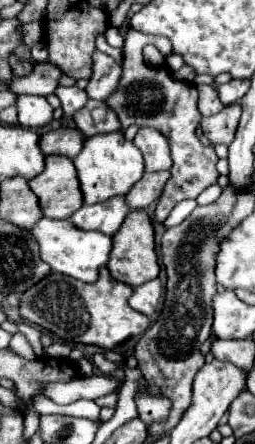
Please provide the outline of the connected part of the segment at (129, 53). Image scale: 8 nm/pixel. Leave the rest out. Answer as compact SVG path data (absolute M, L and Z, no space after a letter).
M133 28L127 30L125 34L125 44L123 44L123 60L121 60L121 80L119 80L119 90L115 92L113 98L107 98L107 106L115 110L119 116L119 122L123 130L127 130L131 124L137 124L139 128L155 128L161 130L171 146L171 158L173 158L173 174L167 180L163 194L159 198L155 218L157 222L165 222L173 206L185 198L197 198L207 186L215 184L219 178L219 172L215 168L217 164L217 154L213 146L203 146L201 140L197 138L197 126L201 120L201 112L197 108L197 88L191 82L181 82L171 76L167 68L153 68L145 64L141 50L145 44L155 44L163 56L171 54L171 42L163 36L149 36L143 32L137 32Z

